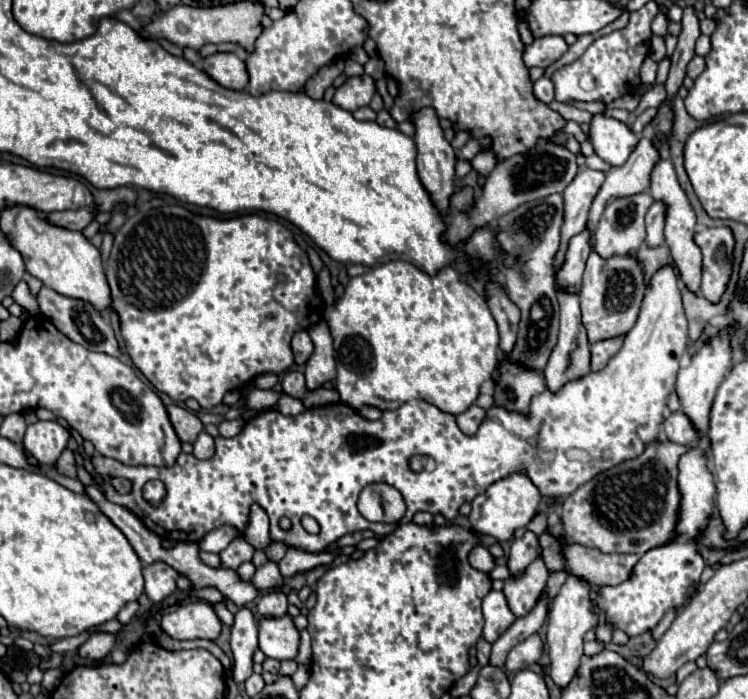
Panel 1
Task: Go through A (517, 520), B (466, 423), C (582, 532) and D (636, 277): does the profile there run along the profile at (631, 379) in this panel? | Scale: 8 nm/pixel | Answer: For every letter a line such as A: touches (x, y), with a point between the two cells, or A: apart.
A: touches (507, 476)
B: touches (467, 434)
C: touches (613, 466)
D: touches (638, 311)

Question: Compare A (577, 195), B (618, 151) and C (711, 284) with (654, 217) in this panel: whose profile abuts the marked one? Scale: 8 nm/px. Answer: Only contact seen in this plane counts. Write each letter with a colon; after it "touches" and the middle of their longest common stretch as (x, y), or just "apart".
A: apart
B: apart
C: apart

